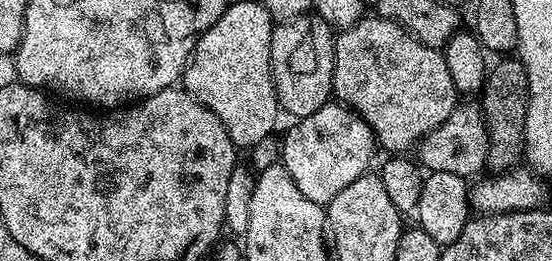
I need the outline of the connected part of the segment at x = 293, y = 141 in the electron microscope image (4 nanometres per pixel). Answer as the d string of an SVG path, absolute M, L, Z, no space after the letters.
M331 99L327 101L324 107L320 107L320 111L312 111L312 115L297 118L293 122L294 125L286 134L280 137L280 164L286 168L288 175L292 175L292 183L296 183L296 187L300 187L300 195L304 195L304 199L312 199L312 203L323 207L329 206L332 199L336 199L336 195L340 195L340 191L344 191L344 187L348 187L348 183L356 183L356 179L360 179L371 168L370 160L374 157L374 149L376 150L376 142L373 131L368 127L368 123L364 123L364 119L358 113L354 113L350 108L337 100Z

